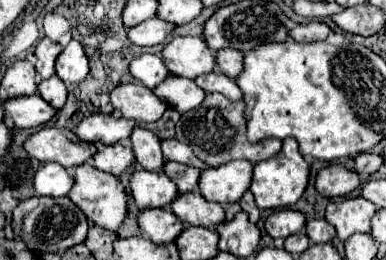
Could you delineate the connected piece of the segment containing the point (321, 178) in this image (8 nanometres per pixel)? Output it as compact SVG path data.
M328 165L318 171L314 187L324 197L344 197L360 187L360 177L344 165Z

